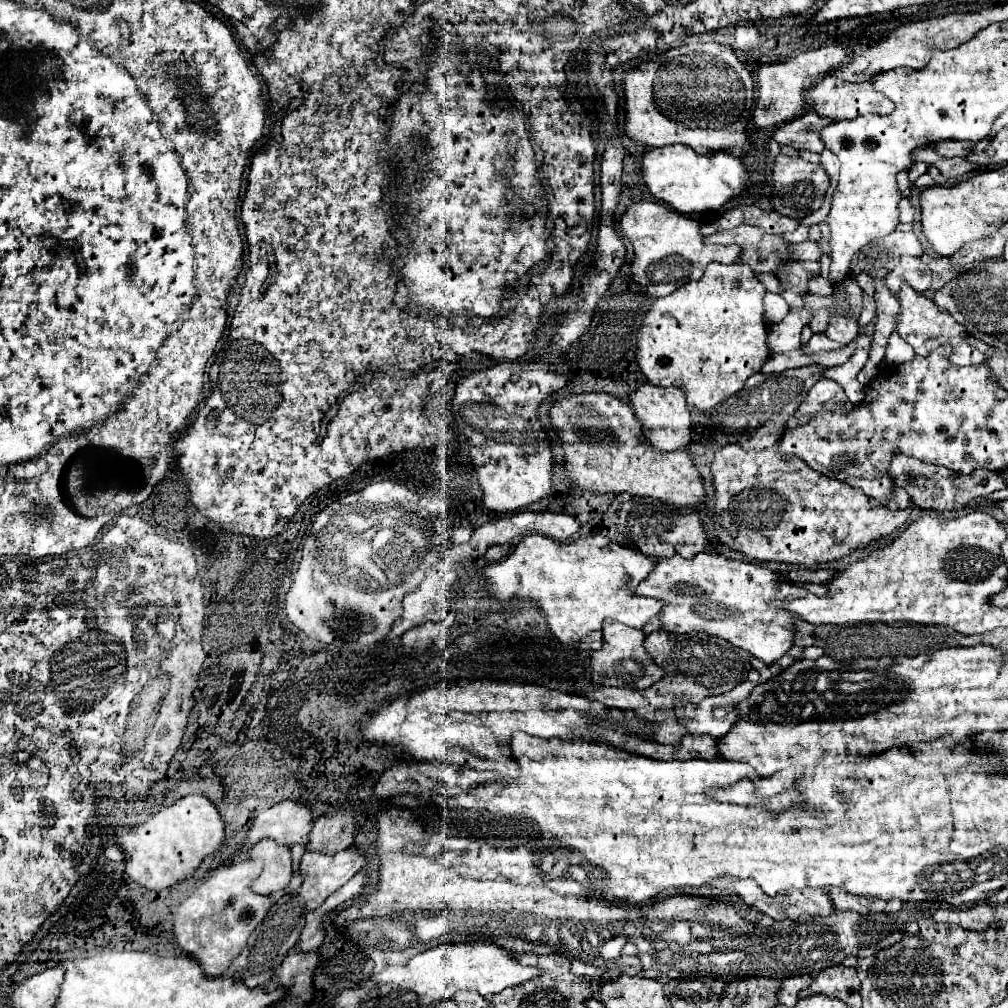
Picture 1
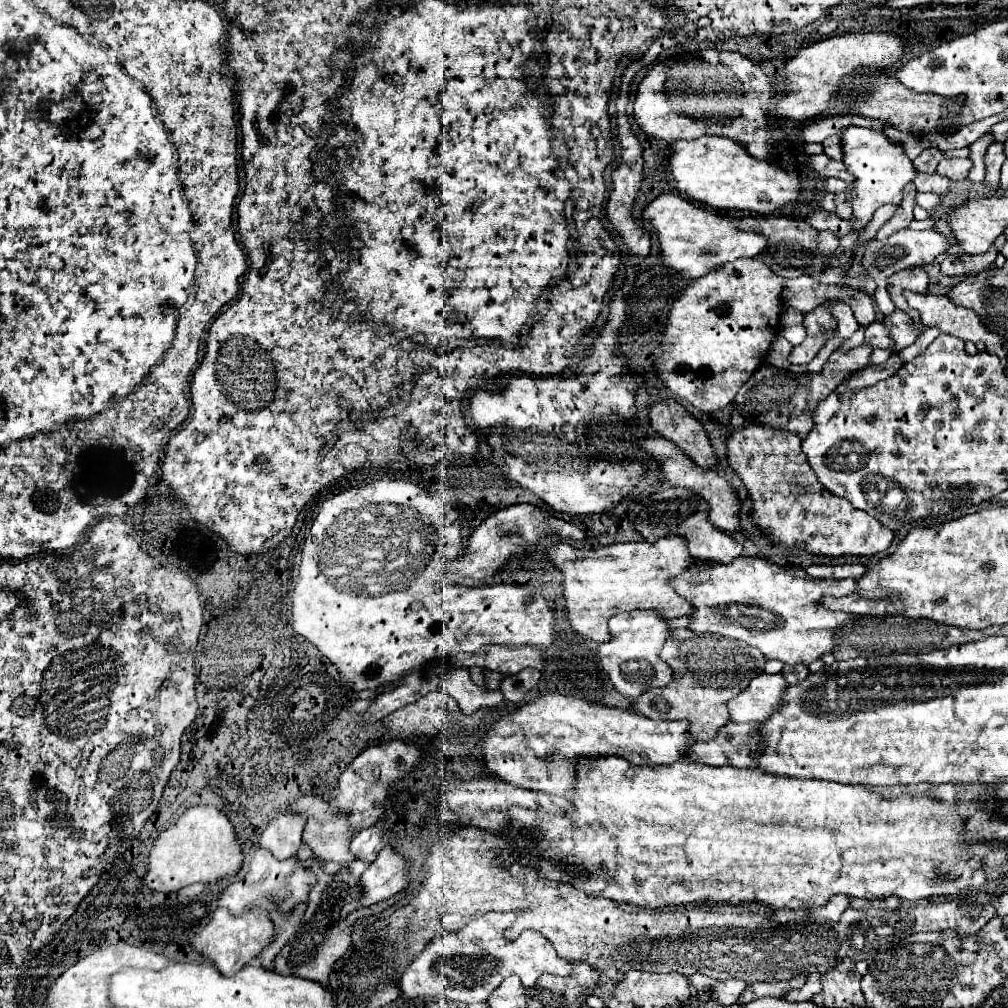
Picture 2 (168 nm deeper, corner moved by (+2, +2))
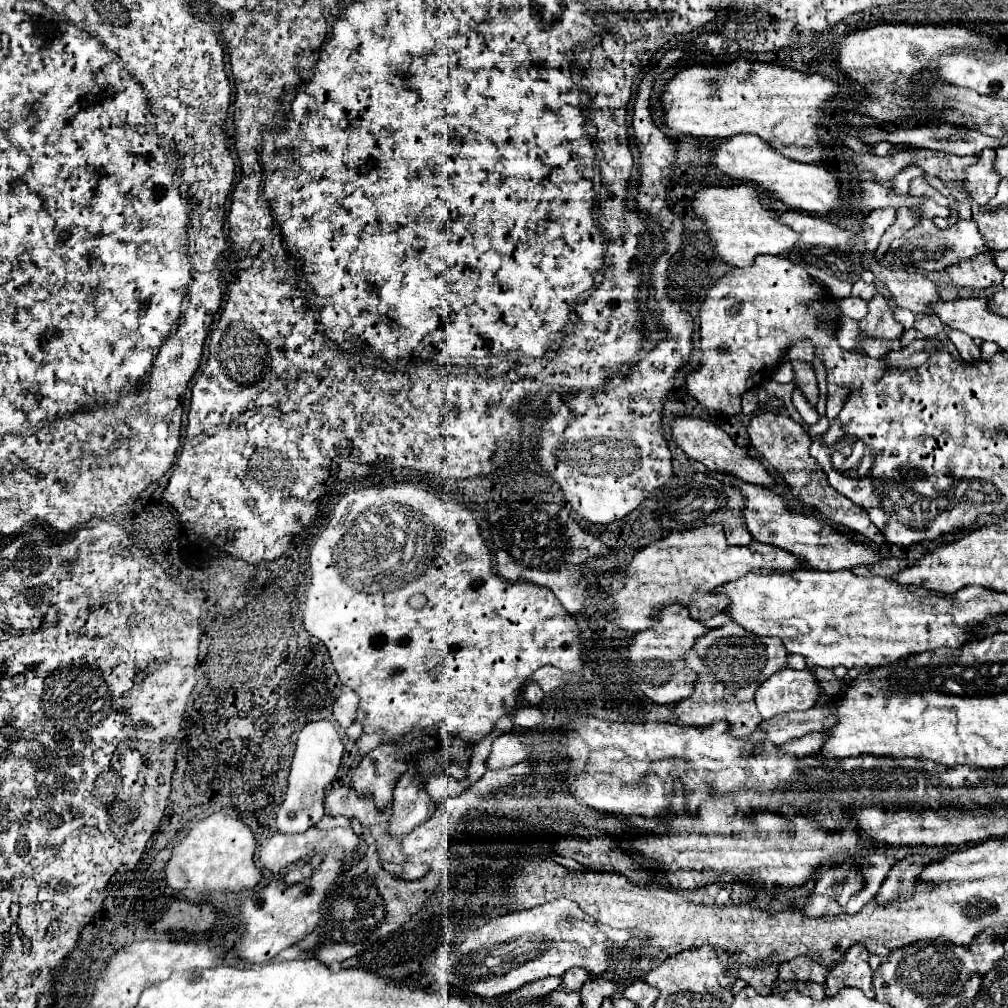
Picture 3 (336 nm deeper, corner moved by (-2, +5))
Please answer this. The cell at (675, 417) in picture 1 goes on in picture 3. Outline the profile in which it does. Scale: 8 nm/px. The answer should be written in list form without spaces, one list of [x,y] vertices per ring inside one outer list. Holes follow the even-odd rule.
[[[678,417],[672,421],[672,439],[684,449],[684,453],[706,465],[708,471],[720,471],[720,473],[730,473],[736,479],[744,481],[744,483],[752,483],[752,485],[760,485],[760,487],[772,487],[776,485],[774,477],[766,471],[766,467],[762,465],[760,459],[754,459],[748,455],[746,449],[738,447],[732,437],[714,421],[704,421],[704,419],[692,419],[692,417]]]

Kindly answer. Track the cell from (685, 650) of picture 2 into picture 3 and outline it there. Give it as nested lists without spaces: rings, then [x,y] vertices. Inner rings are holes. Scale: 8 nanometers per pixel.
[[[736,623],[712,629],[684,655],[686,665],[698,673],[698,681],[692,697],[674,705],[676,717],[680,723],[694,727],[710,727],[714,721],[724,719],[732,725],[732,735],[746,739],[764,721],[754,703],[756,687],[764,683],[768,675],[782,671],[786,657],[788,651],[776,637],[752,637]]]

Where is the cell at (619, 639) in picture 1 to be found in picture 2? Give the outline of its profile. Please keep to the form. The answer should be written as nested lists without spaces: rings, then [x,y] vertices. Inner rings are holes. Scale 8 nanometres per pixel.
[[[656,610],[620,612],[608,620],[608,626],[612,638],[600,644],[598,652],[600,652],[602,670],[618,692],[622,692],[628,698],[638,698],[648,688],[664,688],[670,684],[672,670],[658,656],[670,628],[662,618],[656,616]]]

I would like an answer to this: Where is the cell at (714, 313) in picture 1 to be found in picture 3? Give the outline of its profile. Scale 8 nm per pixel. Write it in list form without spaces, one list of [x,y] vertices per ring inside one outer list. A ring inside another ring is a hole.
[[[758,255],[750,267],[732,269],[708,291],[708,297],[702,303],[702,309],[700,309],[700,337],[702,337],[702,341],[700,343],[702,343],[704,363],[700,365],[698,371],[690,373],[690,377],[686,379],[688,393],[694,399],[698,399],[702,405],[706,405],[708,409],[722,413],[724,417],[738,415],[742,411],[742,407],[740,407],[742,395],[746,391],[750,391],[752,387],[770,379],[772,371],[778,367],[776,361],[780,361],[780,353],[794,347],[798,341],[812,341],[816,355],[822,359],[822,363],[826,367],[826,379],[828,379],[826,417],[828,417],[828,422],[826,419],[820,418],[816,424],[808,426],[807,432],[812,439],[825,433],[830,425],[829,419],[834,419],[840,413],[840,409],[846,403],[846,399],[850,397],[850,393],[854,389],[868,387],[872,383],[876,383],[886,371],[885,359],[855,355],[838,345],[836,331],[834,331],[832,321],[824,309],[826,299],[830,299],[830,297],[826,295],[824,287],[820,287],[820,283],[816,283],[816,279],[812,279],[798,263],[790,261],[788,257]],[[820,423],[826,423],[824,431],[820,431]]]

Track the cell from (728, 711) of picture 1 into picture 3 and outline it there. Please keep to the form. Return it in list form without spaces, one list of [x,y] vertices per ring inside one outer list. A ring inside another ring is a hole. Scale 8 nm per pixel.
[[[782,669],[758,687],[756,705],[764,719],[772,719],[784,711],[804,711],[816,705],[822,693],[812,669]]]

